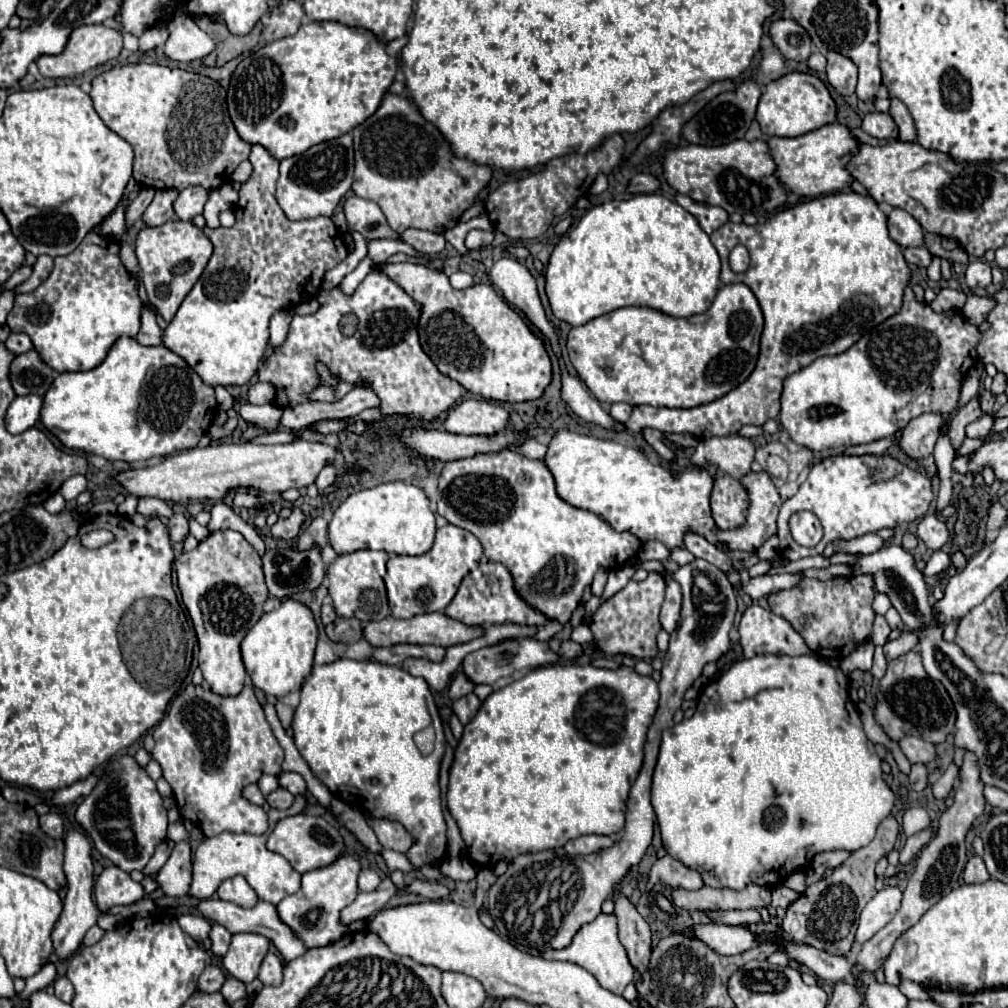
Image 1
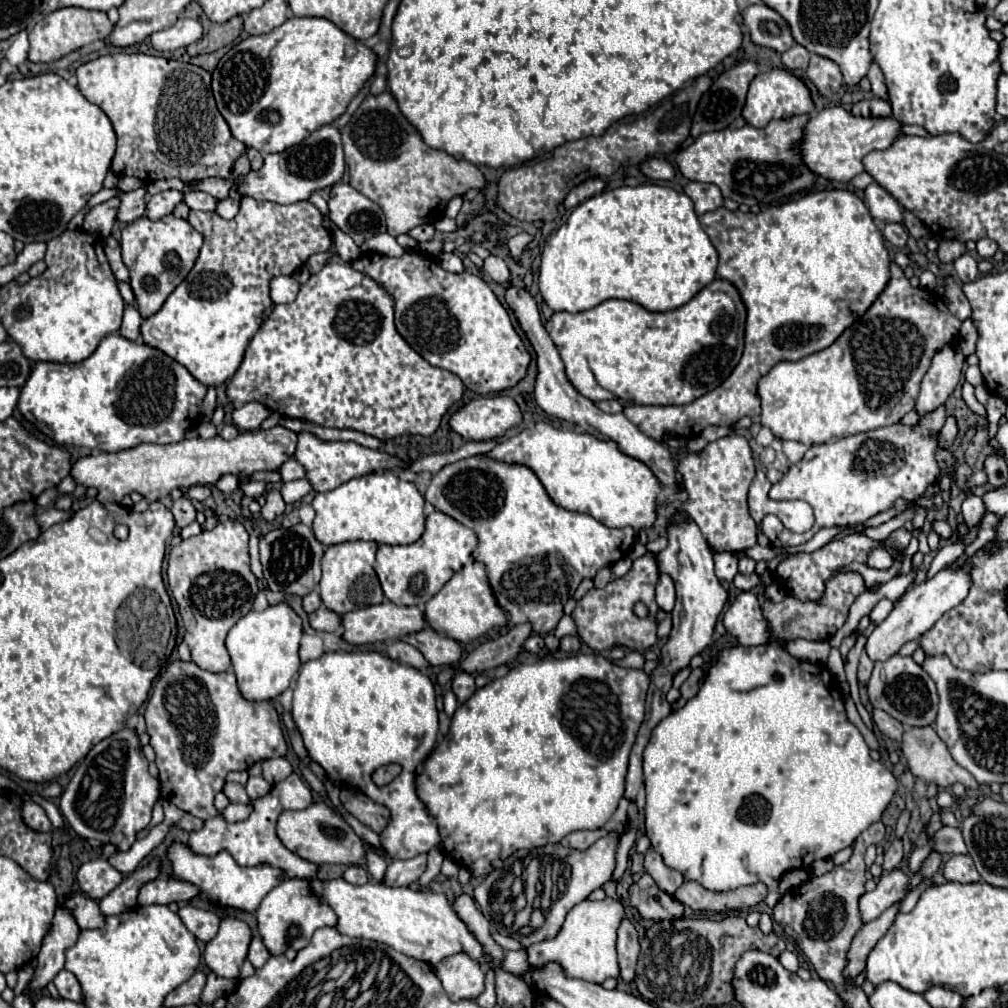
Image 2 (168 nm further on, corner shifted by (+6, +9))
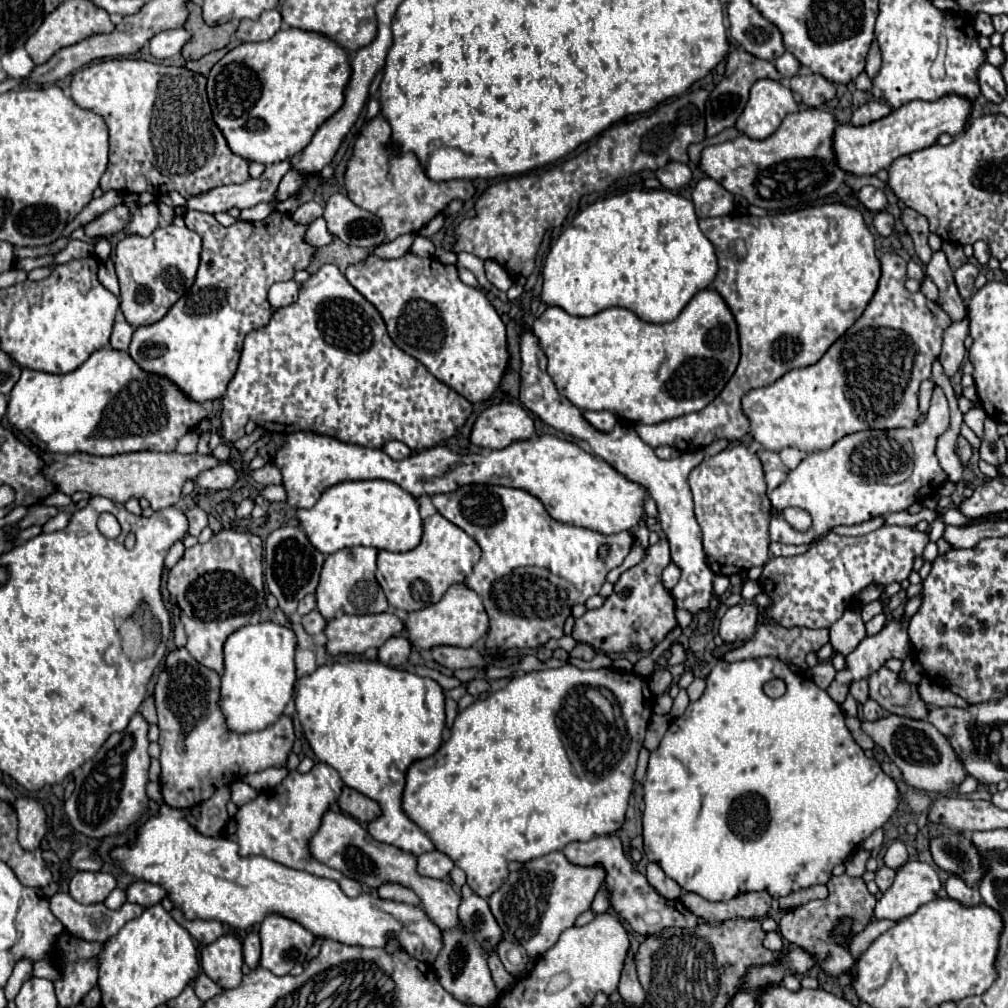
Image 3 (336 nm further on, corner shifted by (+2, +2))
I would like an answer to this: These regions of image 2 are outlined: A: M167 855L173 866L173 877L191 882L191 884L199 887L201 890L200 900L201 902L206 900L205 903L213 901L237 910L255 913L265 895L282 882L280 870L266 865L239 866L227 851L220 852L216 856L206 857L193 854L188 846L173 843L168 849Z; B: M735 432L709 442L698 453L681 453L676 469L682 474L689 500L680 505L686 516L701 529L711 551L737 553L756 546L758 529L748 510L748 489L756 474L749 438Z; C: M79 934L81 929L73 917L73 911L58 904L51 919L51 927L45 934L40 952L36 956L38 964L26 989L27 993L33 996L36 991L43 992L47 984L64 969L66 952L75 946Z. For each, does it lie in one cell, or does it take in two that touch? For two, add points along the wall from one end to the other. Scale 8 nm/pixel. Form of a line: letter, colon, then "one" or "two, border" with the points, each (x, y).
A: one
B: one
C: one

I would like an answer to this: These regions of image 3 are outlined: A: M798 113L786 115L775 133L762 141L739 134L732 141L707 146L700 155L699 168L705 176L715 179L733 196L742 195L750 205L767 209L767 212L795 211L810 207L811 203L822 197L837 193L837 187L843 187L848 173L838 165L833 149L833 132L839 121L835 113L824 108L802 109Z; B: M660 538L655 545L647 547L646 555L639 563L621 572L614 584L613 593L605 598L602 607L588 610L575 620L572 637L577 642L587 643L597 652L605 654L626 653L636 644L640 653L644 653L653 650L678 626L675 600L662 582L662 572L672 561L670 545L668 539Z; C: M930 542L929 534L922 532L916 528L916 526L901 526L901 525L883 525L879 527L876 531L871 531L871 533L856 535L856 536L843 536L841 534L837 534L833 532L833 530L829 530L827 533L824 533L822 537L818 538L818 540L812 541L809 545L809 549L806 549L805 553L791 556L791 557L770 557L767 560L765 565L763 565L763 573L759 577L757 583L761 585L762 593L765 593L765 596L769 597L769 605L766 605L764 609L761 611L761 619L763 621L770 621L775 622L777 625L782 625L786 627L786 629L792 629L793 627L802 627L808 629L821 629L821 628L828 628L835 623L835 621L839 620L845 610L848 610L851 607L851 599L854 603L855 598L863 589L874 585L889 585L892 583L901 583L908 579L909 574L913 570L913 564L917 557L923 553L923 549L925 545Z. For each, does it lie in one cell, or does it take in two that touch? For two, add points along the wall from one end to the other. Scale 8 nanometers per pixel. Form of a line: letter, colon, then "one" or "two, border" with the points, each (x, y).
A: one
B: one
C: one

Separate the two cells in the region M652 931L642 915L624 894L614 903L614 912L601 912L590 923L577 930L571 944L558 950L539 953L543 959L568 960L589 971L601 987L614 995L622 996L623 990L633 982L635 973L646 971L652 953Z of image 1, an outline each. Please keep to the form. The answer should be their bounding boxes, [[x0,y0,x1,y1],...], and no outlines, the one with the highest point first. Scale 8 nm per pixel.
[[614,894,652,974],[539,912,636,996]]

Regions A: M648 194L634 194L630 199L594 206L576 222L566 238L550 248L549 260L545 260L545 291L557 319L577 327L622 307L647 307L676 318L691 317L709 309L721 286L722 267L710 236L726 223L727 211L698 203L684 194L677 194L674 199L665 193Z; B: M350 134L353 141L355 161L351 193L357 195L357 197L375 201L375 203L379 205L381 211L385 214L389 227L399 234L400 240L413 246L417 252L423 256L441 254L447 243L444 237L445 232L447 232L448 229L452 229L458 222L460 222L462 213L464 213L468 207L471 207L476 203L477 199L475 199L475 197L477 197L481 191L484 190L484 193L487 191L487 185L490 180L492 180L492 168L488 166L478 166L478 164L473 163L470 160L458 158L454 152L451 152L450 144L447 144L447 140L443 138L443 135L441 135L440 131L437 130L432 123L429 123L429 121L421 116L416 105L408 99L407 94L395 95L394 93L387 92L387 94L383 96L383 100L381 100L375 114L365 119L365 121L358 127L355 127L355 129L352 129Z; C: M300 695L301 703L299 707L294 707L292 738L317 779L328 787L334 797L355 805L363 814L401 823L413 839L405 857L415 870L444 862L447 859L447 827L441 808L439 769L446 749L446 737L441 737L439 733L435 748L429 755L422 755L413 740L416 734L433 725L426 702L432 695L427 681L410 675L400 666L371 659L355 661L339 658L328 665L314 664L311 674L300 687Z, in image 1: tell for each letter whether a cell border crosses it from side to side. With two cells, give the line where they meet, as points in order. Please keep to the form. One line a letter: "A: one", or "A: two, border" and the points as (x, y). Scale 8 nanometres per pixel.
A: two, border (674, 198), (679, 205), (695, 217), (698, 224), (710, 235)
B: two, border (443, 234), (441, 232), (409, 227), (399, 235)
C: one

